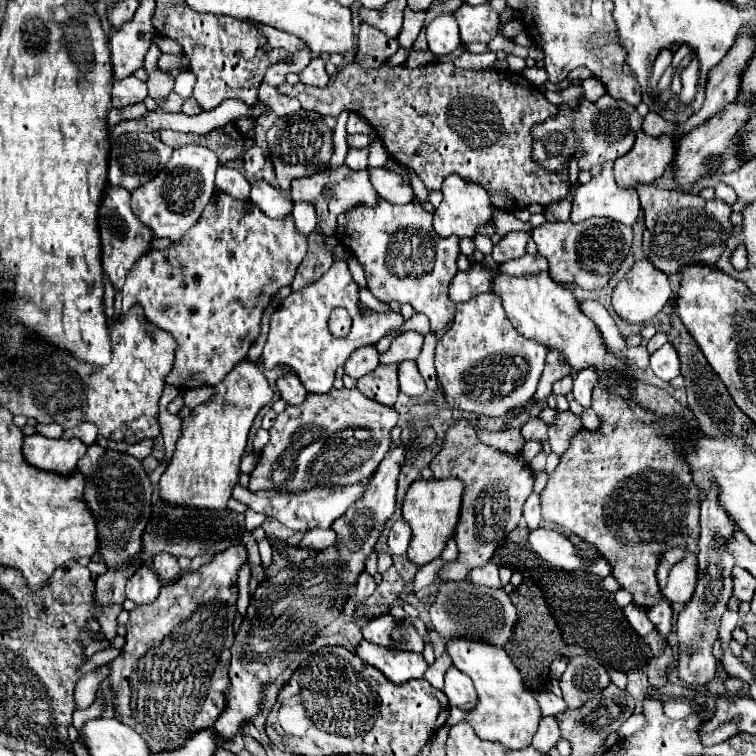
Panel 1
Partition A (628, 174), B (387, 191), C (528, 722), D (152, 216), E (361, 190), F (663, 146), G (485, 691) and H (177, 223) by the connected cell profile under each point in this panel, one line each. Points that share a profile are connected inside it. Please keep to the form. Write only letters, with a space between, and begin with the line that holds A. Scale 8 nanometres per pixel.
A F
B
C G
D H
E

